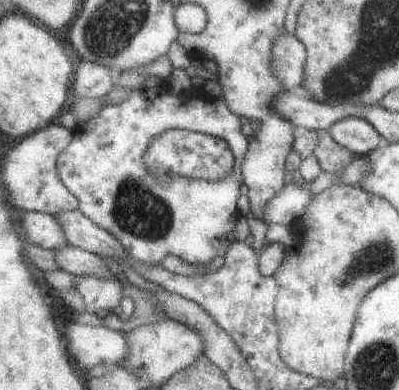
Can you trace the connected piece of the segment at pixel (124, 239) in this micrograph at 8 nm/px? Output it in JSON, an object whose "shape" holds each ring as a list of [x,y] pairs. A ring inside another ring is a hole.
{"shape":[[[155,85],[151,89],[136,88],[125,99],[102,107],[97,115],[80,124],[72,132],[71,143],[57,158],[59,177],[78,199],[77,209],[97,227],[113,235],[135,261],[147,267],[161,265],[167,255],[179,257],[187,265],[207,265],[215,257],[224,256],[231,243],[236,241],[233,231],[241,216],[237,199],[244,183],[240,163],[243,163],[250,140],[241,133],[241,115],[233,113],[222,96],[215,97],[200,90],[192,87],[183,93],[174,93],[166,85]],[[175,129],[193,130],[223,139],[235,155],[233,171],[219,181],[201,181],[179,175],[161,179],[151,173],[143,161],[147,147],[163,131]]]}

